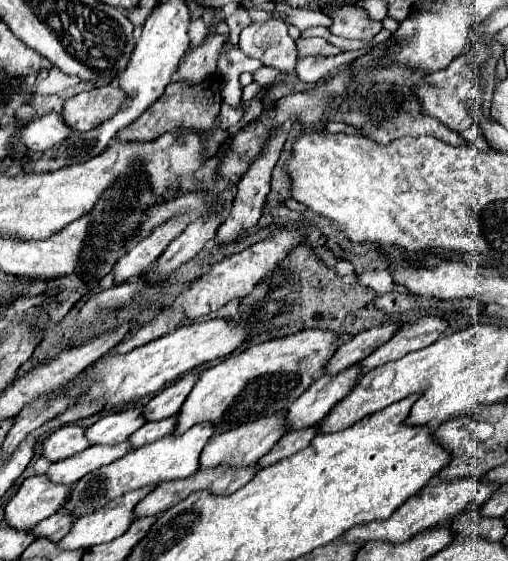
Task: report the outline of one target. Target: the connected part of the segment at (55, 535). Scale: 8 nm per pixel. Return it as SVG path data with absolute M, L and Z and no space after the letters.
M61 509L55 515L43 519L39 525L35 525L31 533L35 537L47 537L51 541L61 541L71 531L73 521L77 521L77 517L71 517L71 513L63 513Z

